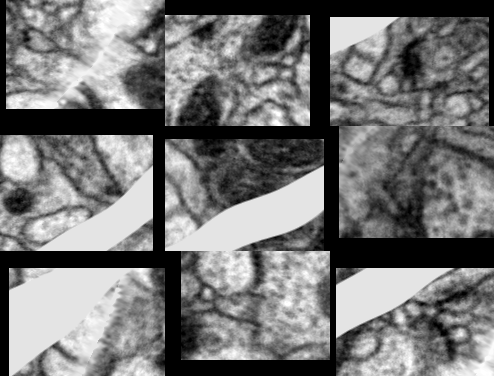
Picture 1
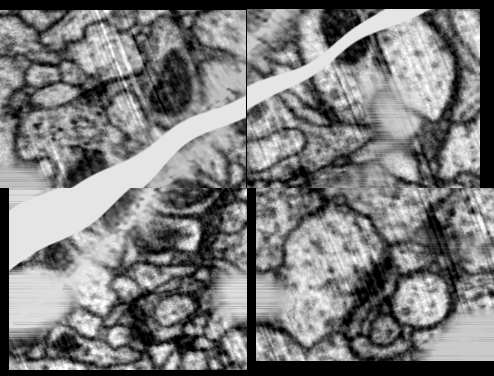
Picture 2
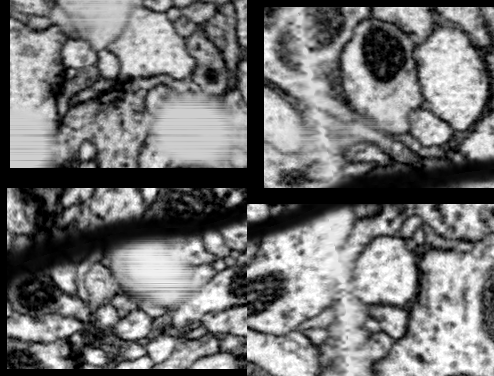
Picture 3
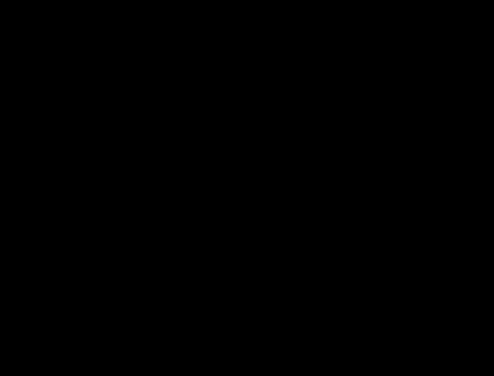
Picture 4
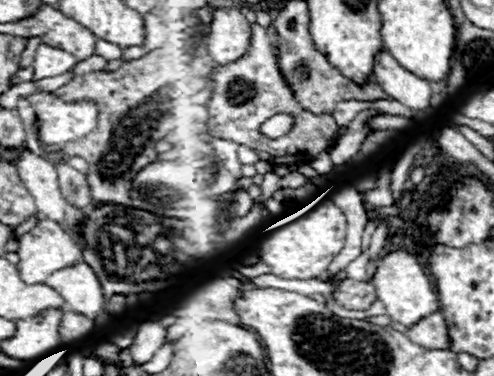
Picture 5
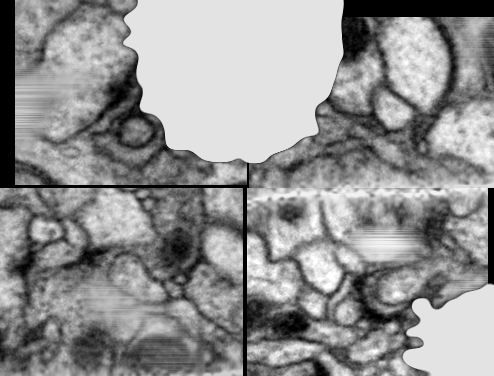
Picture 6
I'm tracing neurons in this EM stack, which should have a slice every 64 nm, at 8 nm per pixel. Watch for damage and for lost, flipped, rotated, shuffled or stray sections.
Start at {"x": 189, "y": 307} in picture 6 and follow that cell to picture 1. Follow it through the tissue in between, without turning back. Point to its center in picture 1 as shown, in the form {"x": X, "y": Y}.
{"x": 302, "y": 115}

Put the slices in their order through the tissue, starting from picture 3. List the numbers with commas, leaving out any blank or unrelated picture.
3, 6, 2, 1, 5

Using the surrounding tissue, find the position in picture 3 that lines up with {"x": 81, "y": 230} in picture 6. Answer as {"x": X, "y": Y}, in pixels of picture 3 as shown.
{"x": 113, "y": 55}

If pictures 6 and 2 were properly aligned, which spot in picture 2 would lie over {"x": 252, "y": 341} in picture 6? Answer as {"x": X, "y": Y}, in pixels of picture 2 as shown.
{"x": 23, "y": 362}

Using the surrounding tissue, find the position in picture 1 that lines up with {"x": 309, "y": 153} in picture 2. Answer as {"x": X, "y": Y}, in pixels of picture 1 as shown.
{"x": 462, "y": 273}

